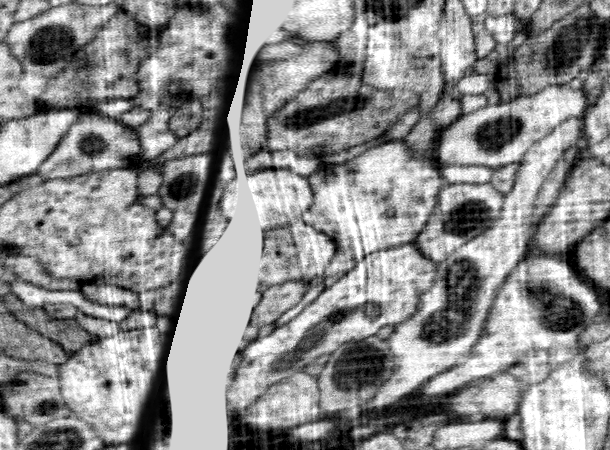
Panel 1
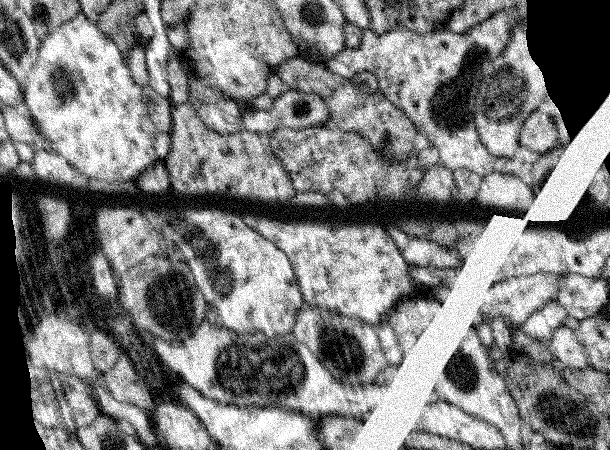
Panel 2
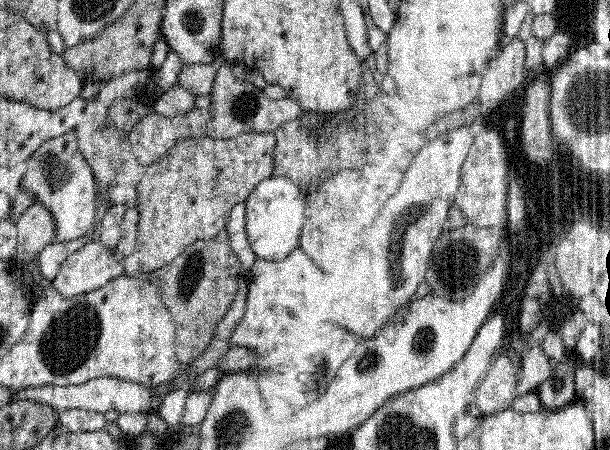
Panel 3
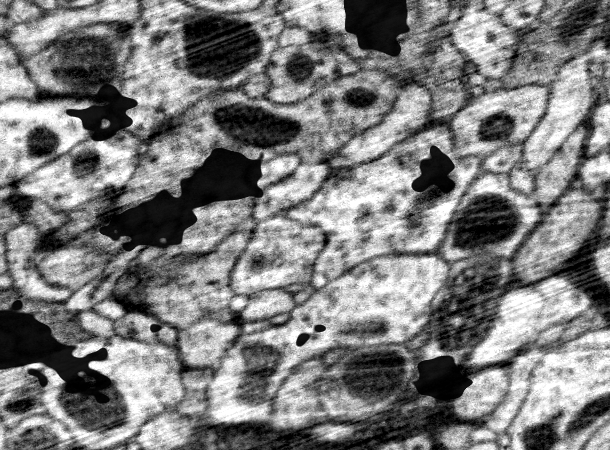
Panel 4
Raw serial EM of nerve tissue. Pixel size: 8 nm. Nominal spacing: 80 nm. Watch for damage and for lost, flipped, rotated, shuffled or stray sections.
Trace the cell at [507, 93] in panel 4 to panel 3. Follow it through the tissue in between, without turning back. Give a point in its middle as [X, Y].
[232, 435]

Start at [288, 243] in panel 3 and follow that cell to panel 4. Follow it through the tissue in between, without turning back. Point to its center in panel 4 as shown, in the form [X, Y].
[272, 200]

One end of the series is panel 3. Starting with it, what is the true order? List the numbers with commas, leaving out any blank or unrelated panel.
3, 1, 2, 4

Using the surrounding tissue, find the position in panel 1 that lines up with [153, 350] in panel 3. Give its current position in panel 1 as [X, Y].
[415, 71]

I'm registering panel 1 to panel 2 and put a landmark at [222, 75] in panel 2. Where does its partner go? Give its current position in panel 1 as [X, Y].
[123, 250]

